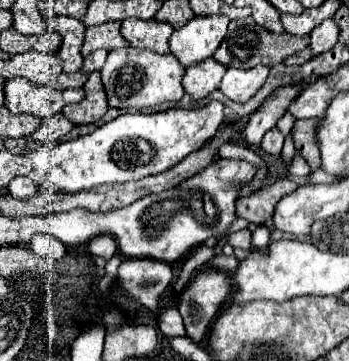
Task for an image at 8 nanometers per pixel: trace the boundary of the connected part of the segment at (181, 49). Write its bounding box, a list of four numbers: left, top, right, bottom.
[170,16,228,68]

